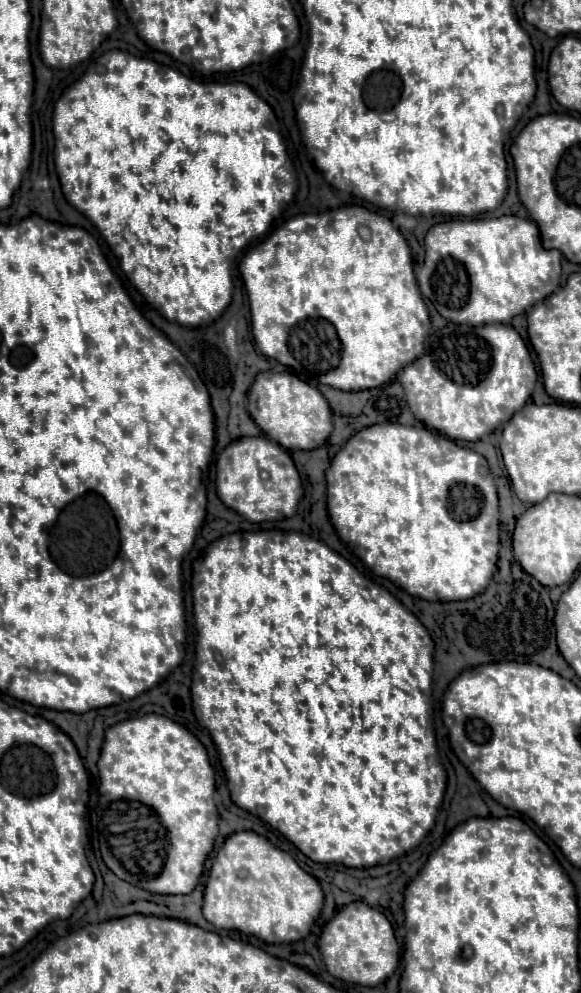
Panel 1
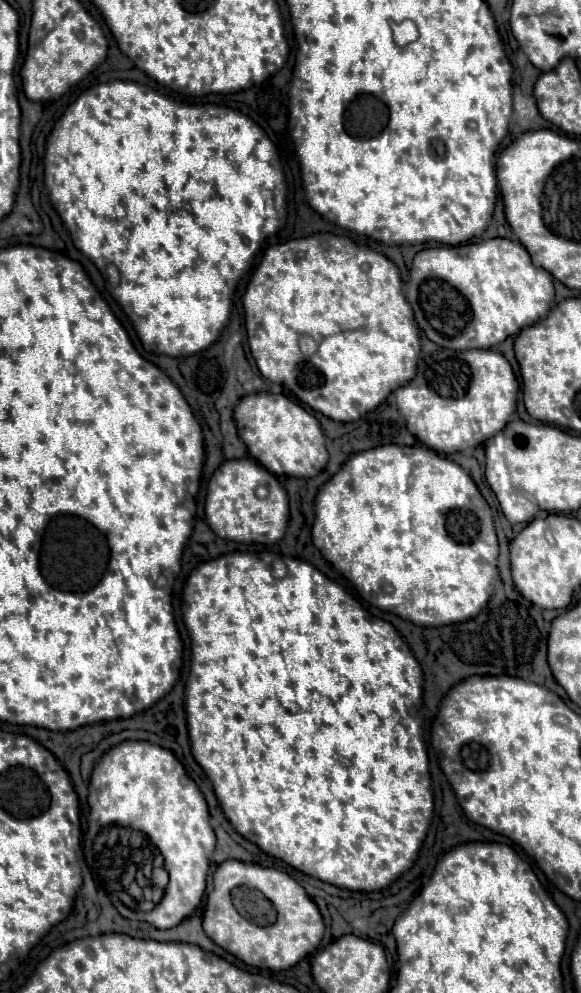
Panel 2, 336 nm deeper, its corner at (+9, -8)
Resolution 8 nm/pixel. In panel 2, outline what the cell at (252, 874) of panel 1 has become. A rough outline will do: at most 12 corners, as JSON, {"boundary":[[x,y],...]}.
{"boundary":[[225,860],[203,930],[261,970],[315,952],[325,924],[289,874]]}

